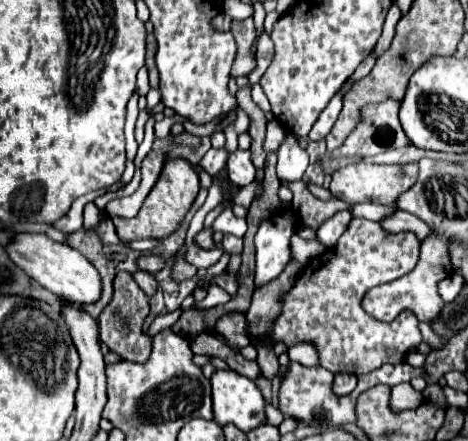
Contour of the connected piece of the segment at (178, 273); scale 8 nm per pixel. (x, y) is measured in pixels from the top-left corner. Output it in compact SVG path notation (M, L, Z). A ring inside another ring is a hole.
M183 243L183 245L179 247L179 251L175 253L175 263L173 263L173 267L171 267L171 275L173 275L173 279L175 279L177 283L195 277L198 271L197 267L191 265L191 263L187 263L185 253L187 253L187 245Z

